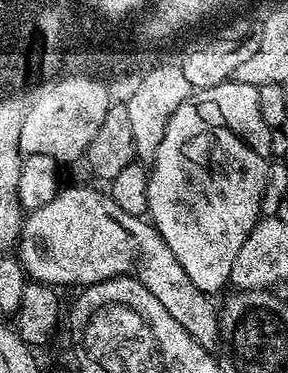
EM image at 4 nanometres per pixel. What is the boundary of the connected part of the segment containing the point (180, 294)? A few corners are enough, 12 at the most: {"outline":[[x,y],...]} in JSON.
{"outline":[[60,188],[23,218],[32,281],[135,277],[211,351],[219,310],[150,220]]}

